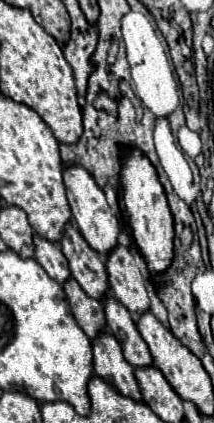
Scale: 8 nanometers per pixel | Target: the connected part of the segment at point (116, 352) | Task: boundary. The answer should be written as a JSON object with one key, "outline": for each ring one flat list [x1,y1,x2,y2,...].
{"outline":[[101,330,93,340,93,372,97,376,105,374,105,380,123,396,141,400,135,368,123,358,121,344,109,330]]}

